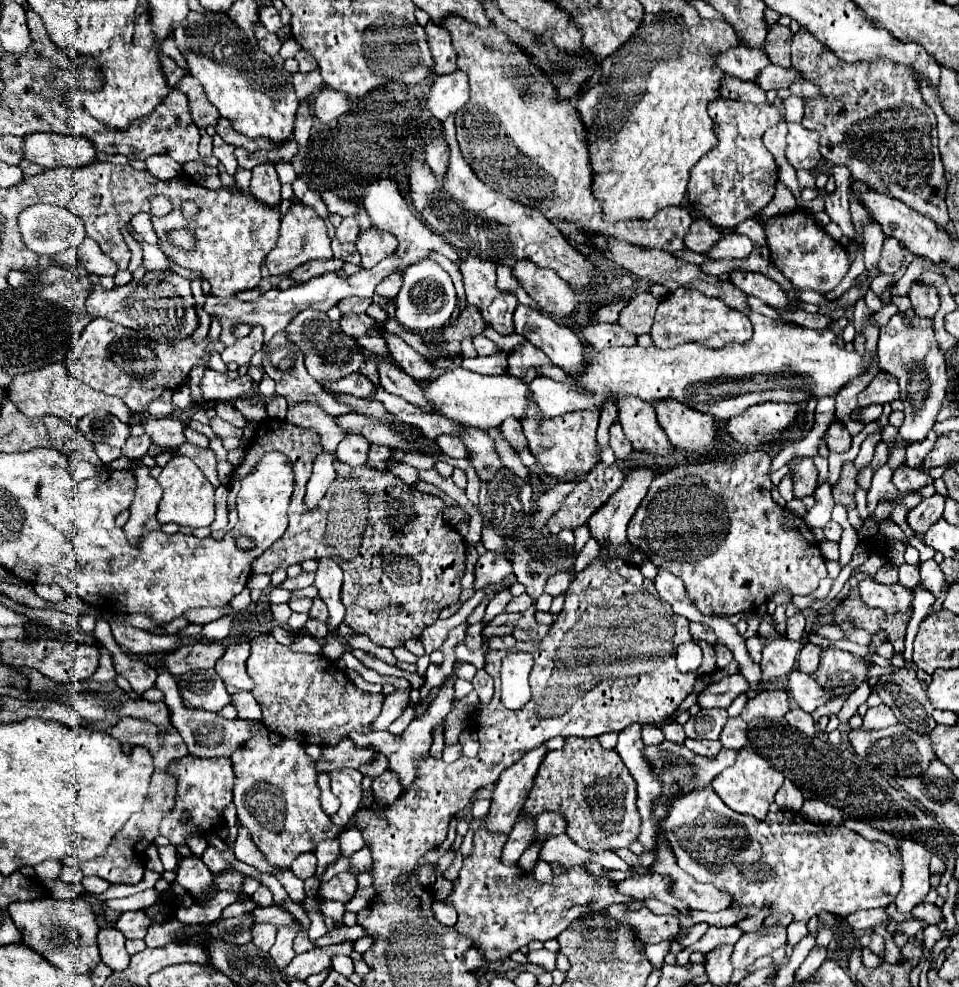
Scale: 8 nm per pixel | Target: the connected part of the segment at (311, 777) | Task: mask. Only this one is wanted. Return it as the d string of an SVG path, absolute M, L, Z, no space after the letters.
M252 734L246 744L230 756L230 762L234 768L234 804L238 808L238 820L250 828L254 844L270 864L290 868L296 856L312 852L318 842L338 838L346 830L334 826L330 816L322 812L314 760L296 740L284 738L280 744L272 744L268 736Z

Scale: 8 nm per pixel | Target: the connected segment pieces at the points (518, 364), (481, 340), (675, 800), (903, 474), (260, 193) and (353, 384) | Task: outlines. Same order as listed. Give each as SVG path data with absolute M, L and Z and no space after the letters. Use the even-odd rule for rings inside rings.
M528 340L518 344L508 356L508 372L526 382L538 374L552 374L552 378L556 380L570 380L570 374L554 366L548 356L540 348L534 348Z
M478 335L473 339L473 344L480 356L488 356L496 353L496 345L483 335Z
M632 724L630 728L626 728L626 730L620 732L616 752L620 754L620 758L622 758L624 766L628 768L630 776L636 780L636 786L638 786L638 800L636 800L636 804L638 804L638 814L640 814L640 820L642 820L642 824L640 824L640 834L638 834L638 842L642 844L644 850L638 854L638 856L640 856L640 862L638 862L638 864L630 864L630 870L632 870L632 872L628 874L628 878L632 878L632 876L642 876L642 874L648 874L648 872L650 872L650 868L654 866L654 860L656 860L658 840L660 840L660 832L662 832L662 834L664 834L664 840L668 842L670 850L672 850L672 854L676 856L676 864L678 864L684 872L688 872L690 876L694 876L698 882L710 882L710 884L714 884L716 888L722 888L724 892L730 892L732 896L738 896L738 904L734 904L732 910L740 910L740 912L744 912L746 916L752 916L752 914L756 914L756 912L762 910L762 908L772 908L774 912L792 912L794 918L796 918L796 922L808 922L810 918L818 916L818 914L824 912L824 910L826 910L826 912L832 912L832 914L838 914L840 918L844 918L844 916L848 916L848 914L852 914L852 912L856 912L856 910L862 910L862 908L886 908L890 902L894 902L896 894L898 894L900 888L902 888L902 878L900 878L900 876L902 876L902 864L900 864L900 860L890 852L890 848L888 848L884 842L870 842L870 840L866 840L866 838L862 838L862 836L850 832L850 830L844 828L844 826L816 824L816 822L808 822L808 820L798 818L798 816L794 816L794 818L784 818L782 814L770 814L766 820L756 822L756 820L750 818L750 816L742 816L742 814L738 814L738 812L732 812L732 810L716 796L716 792L712 790L712 786L704 786L704 788L700 788L700 790L690 790L690 792L686 792L686 790L682 790L682 786L676 784L676 782L670 784L670 786L662 784L662 780L658 778L658 774L654 774L654 766L652 766L652 764L648 762L648 758L644 756L644 742L642 742L642 738L640 738L640 728L638 728L638 724ZM658 798L670 800L670 804L668 804L668 814L666 814L666 818L664 818L662 822L658 822L658 818L656 818L654 812L652 812L654 800L658 800Z
M902 464L902 466L894 472L892 482L896 484L896 488L898 488L898 490L902 492L902 496L904 496L904 492L912 492L912 490L918 490L918 488L922 488L922 486L926 486L926 484L932 484L934 478L928 476L928 474L922 472L922 470L914 470L914 468Z
M260 164L252 170L252 184L250 184L250 196L254 200L272 206L280 204L280 182L274 170L274 164Z
M352 374L352 376L346 376L342 380L338 380L334 386L329 384L328 390L334 392L336 396L338 394L352 394L356 398L372 398L374 396L374 384L368 382L362 374Z

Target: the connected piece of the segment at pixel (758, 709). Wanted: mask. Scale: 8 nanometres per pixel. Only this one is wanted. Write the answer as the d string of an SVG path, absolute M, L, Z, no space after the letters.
M770 686L768 692L760 692L754 700L748 700L744 710L742 710L742 720L750 722L758 716L768 716L768 718L784 718L786 712L790 710L790 696L788 690L782 686Z

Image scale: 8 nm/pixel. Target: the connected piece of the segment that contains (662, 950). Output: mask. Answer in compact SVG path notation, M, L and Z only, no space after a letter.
M682 930L680 932L680 936L676 936L676 938L672 941L664 941L658 944L647 944L645 946L645 953L652 964L654 970L661 970L664 965L664 958L669 952L669 948L673 942L678 942L682 936L686 936L688 932L686 930Z

